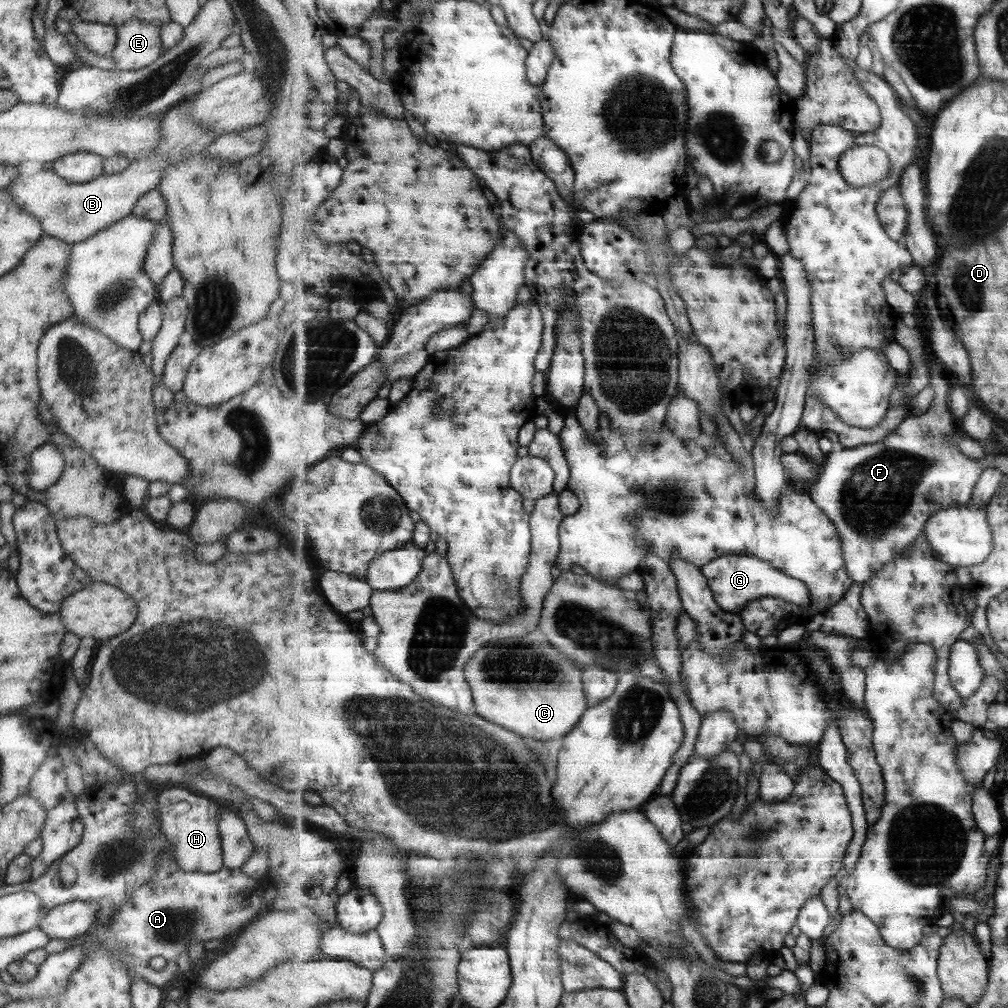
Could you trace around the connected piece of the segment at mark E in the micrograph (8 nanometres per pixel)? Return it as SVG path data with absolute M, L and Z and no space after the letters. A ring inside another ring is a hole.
M130 18L116 27L116 41L110 54L119 70L137 70L151 64L163 51L160 25Z

